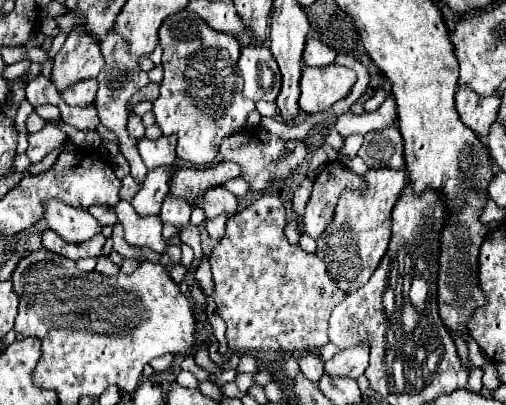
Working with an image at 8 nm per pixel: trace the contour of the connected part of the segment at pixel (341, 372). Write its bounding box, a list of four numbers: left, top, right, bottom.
[325,344,369,380]

